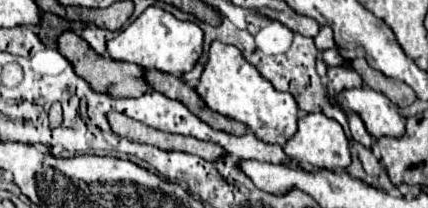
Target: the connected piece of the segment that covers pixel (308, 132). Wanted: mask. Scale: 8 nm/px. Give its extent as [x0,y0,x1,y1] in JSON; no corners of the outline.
[284,112,352,170]

